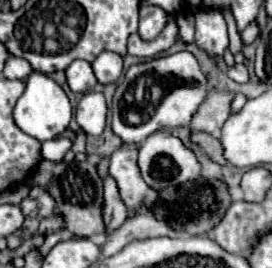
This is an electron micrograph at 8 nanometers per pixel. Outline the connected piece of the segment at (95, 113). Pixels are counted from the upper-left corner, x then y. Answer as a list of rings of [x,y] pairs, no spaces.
[[[88,91],[76,107],[76,121],[88,135],[102,135],[106,127],[106,99],[102,91]]]

